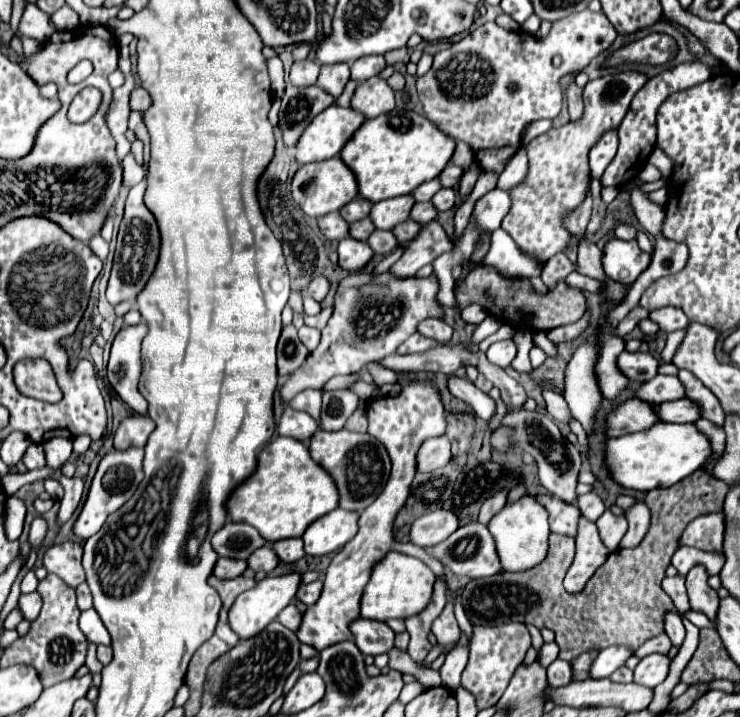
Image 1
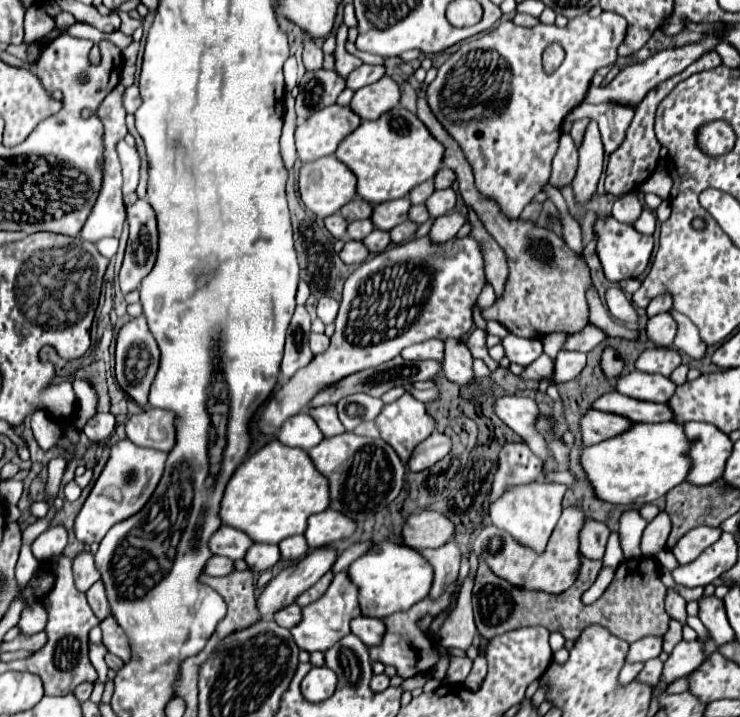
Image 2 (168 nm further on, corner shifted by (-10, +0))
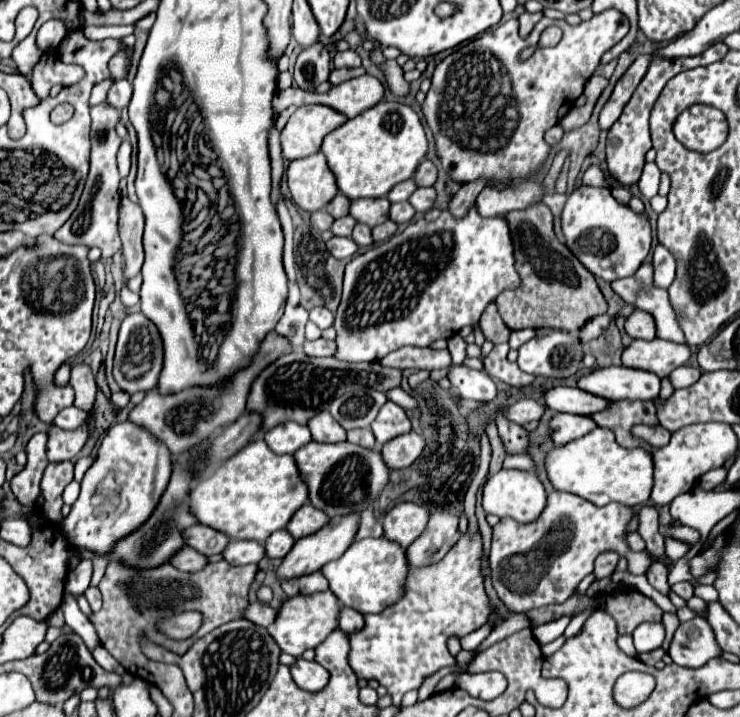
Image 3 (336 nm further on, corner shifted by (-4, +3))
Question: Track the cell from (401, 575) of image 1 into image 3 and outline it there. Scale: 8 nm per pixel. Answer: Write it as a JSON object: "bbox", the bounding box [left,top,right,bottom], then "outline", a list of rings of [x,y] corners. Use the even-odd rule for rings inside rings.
{"bbox":[321,537,407,613],"outline":[[[379,537],[379,539],[361,539],[361,541],[353,541],[351,547],[335,561],[329,561],[327,565],[321,567],[321,573],[325,575],[325,579],[329,581],[329,589],[333,591],[333,595],[345,605],[351,607],[359,613],[379,613],[385,607],[389,607],[391,603],[395,603],[401,597],[403,591],[403,583],[405,583],[405,575],[407,575],[407,557],[405,551],[401,547],[397,547],[397,543],[389,543],[389,539]]]}

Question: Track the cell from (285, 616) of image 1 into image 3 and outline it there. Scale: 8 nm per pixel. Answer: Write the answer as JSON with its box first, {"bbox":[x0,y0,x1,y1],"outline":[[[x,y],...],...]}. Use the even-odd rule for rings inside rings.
{"bbox":[243,601,277,627],"outline":[[[251,601],[249,607],[245,607],[243,617],[249,619],[251,623],[257,623],[259,627],[269,627],[277,617],[277,609],[269,607],[267,603],[261,603],[261,601]]]}

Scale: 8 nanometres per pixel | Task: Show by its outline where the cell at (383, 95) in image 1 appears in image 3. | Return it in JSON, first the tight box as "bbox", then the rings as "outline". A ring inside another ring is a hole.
{"bbox":[303,75,385,119],"outline":[[[361,75],[329,89],[323,95],[319,93],[309,95],[307,91],[303,91],[303,103],[321,103],[353,119],[365,109],[377,105],[383,99],[383,93],[385,93],[385,87],[381,85],[379,79],[371,75]]]}

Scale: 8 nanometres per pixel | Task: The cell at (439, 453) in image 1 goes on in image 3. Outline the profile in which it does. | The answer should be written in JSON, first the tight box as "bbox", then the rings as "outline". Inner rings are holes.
{"bbox":[381,433,425,469],"outline":[[[405,433],[381,445],[381,457],[389,469],[409,467],[425,449],[425,439],[419,433]]]}

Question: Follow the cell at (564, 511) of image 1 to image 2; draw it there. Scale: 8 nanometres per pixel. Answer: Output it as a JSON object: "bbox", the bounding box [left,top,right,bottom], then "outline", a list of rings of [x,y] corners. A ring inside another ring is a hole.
{"bbox":[579,520,609,560],"outline":[[[589,520],[583,524],[583,530],[579,530],[579,548],[587,558],[601,560],[605,554],[605,544],[607,544],[609,528],[603,522]]]}

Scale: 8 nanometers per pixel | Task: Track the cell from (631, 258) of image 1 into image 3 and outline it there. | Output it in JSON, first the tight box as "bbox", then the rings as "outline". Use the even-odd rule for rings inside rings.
{"bbox":[561,187,651,281],"outline":[[[577,187],[561,213],[565,245],[595,277],[615,281],[635,275],[651,249],[651,225],[647,213],[635,213],[629,205],[617,203],[609,189]]]}

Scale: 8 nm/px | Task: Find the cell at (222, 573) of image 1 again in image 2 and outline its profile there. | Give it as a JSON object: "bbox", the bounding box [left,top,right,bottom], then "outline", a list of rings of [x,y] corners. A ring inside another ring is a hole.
{"bbox":[205,556,235,576],"outline":[[[213,556],[205,566],[205,574],[209,574],[209,576],[227,576],[231,572],[235,572],[233,560],[223,558],[223,556]]]}

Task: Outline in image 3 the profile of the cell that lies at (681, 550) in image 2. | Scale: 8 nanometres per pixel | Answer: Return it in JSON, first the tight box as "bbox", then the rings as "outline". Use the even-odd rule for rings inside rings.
{"bbox":[665,539,691,563],"outline":[[[665,539],[665,553],[667,553],[667,557],[675,563],[677,559],[681,559],[687,551],[689,551],[691,547],[687,545],[687,543],[683,543],[683,541],[677,541],[677,539]]]}

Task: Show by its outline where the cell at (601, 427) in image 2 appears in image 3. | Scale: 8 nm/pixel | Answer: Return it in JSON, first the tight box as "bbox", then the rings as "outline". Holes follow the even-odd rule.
{"bbox":[549,413,597,445],"outline":[[[557,413],[549,421],[551,439],[555,445],[565,445],[569,441],[575,441],[589,431],[593,431],[597,425],[585,417],[585,415],[571,415],[571,413]]]}

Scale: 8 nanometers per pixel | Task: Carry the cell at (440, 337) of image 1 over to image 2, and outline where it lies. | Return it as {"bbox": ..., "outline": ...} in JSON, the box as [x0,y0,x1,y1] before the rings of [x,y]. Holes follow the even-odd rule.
{"bbox":[443,338,475,386],"outline":[[[447,338],[445,340],[443,374],[451,382],[457,382],[459,386],[467,386],[475,380],[471,364],[473,364],[473,356],[471,356],[467,344],[459,338]]]}

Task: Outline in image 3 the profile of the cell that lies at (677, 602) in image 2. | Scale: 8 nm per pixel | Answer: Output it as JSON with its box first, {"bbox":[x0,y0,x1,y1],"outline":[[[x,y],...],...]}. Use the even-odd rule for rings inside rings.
{"bbox":[645,563,669,595],"outline":[[[651,563],[649,571],[647,571],[645,575],[647,575],[649,583],[651,583],[657,591],[661,591],[661,593],[667,595],[667,591],[669,591],[669,585],[667,585],[667,567],[665,567],[663,563]]]}

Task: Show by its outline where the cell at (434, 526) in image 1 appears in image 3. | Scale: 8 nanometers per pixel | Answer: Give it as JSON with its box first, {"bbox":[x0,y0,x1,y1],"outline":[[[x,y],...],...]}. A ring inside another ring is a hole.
{"bbox":[383,503,429,549],"outline":[[[397,503],[383,517],[383,537],[407,549],[427,527],[429,511],[417,503]]]}

